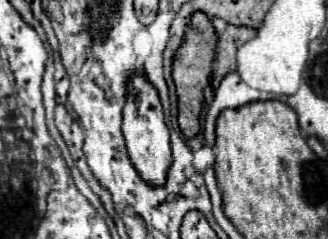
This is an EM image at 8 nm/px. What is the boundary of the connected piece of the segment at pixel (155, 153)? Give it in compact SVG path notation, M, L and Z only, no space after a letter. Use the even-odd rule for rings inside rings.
M137 73L137 77L133 77L133 81L129 83L129 95L123 109L123 137L127 143L129 159L137 169L139 177L149 187L163 187L171 167L169 129L163 119L163 107L157 91L153 89L153 85L149 85L149 81L145 81L145 77L141 77L141 73Z

